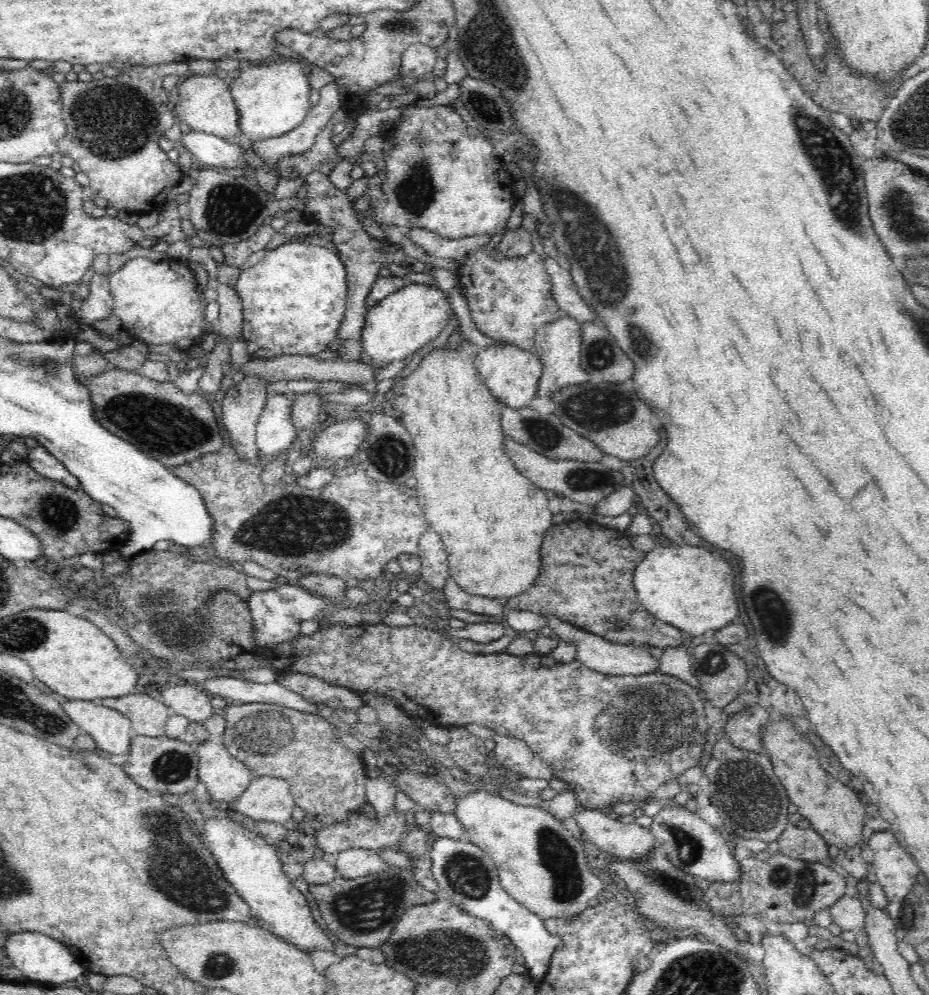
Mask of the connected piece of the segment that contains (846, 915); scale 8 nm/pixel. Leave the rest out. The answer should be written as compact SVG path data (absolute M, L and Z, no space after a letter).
M845 895L836 900L829 909L834 924L838 924L843 931L854 932L854 936L856 937L855 942L859 949L858 957L866 964L866 967L875 971L876 974L884 975L884 969L876 959L868 933L865 931L865 910L862 907L860 899Z

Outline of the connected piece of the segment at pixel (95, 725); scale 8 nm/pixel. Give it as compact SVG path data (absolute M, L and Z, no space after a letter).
M74 698L61 705L83 732L94 737L99 748L110 755L128 754L132 736L127 716L90 700Z

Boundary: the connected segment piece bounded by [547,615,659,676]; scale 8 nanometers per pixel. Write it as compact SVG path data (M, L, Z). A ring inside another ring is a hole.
M554 615L547 617L547 625L553 630L554 637L565 640L565 642L573 642L577 646L577 658L580 659L580 662L596 672L604 672L604 674L614 676L636 676L659 672L659 658L650 656L647 646L610 642L604 637L596 636L596 634L569 622L564 622Z

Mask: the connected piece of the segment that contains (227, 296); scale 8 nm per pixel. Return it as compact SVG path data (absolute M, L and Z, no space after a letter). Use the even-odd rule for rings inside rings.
M216 281L213 286L218 292L217 301L220 305L217 333L228 336L230 341L235 342L243 333L243 302L235 287L219 281Z

